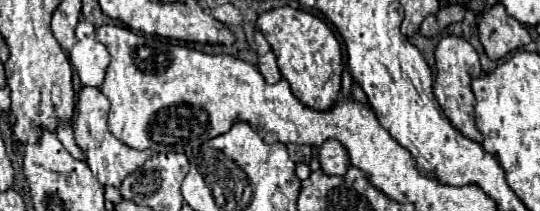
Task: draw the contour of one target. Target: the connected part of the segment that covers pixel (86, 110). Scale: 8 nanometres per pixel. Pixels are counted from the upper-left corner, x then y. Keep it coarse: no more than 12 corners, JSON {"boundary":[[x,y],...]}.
{"boundary":[[84,86],[72,128],[86,164],[102,186],[152,158],[116,140],[108,98]]}

